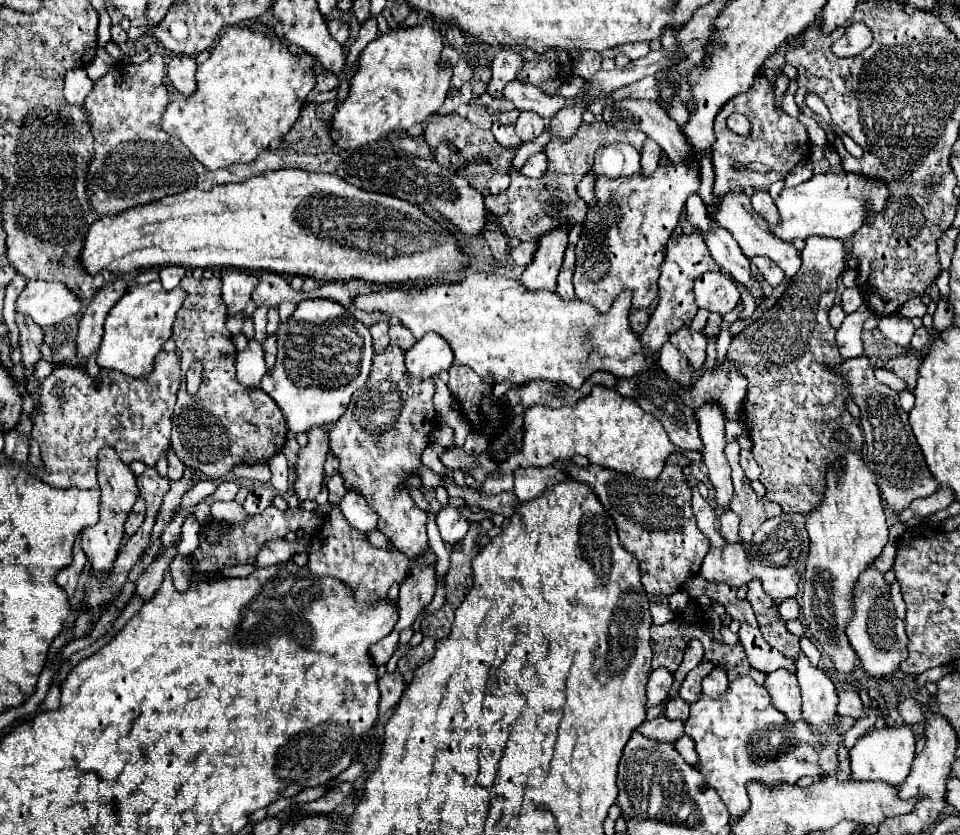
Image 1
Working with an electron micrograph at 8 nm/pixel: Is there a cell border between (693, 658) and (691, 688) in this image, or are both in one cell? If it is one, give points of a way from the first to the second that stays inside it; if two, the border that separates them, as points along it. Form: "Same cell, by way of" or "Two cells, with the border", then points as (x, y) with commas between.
Two cells, with the border (678, 695), (681, 683), (685, 680), (687, 673), (704, 660)

